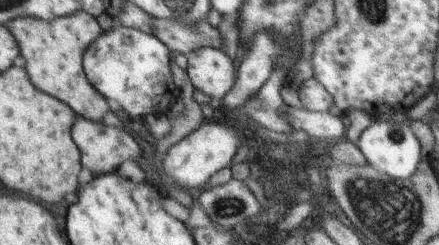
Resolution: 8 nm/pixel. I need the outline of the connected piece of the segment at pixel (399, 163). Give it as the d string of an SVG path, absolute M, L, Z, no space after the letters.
M372 121L370 126L358 136L356 146L372 168L382 174L389 174L392 178L410 178L418 170L422 160L422 148L420 148L418 138L410 129L408 121L405 124Z

